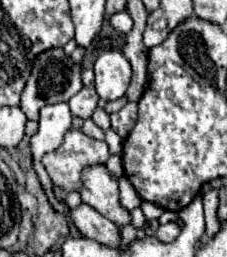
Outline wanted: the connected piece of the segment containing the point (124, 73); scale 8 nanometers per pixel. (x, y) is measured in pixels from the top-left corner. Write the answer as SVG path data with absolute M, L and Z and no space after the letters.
M104 50L94 62L96 92L102 100L118 100L130 86L132 68L120 50Z

